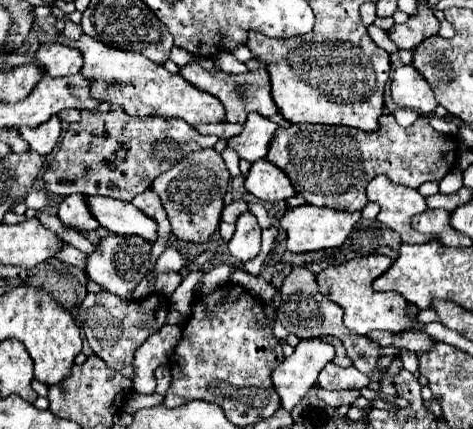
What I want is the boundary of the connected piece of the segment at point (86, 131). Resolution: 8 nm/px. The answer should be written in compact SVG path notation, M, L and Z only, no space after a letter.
M121 107L83 109L81 121L69 125L53 163L45 169L43 183L53 195L89 193L131 201L147 191L153 179L173 167L175 161L215 143L215 135L201 135L181 119L129 117Z

